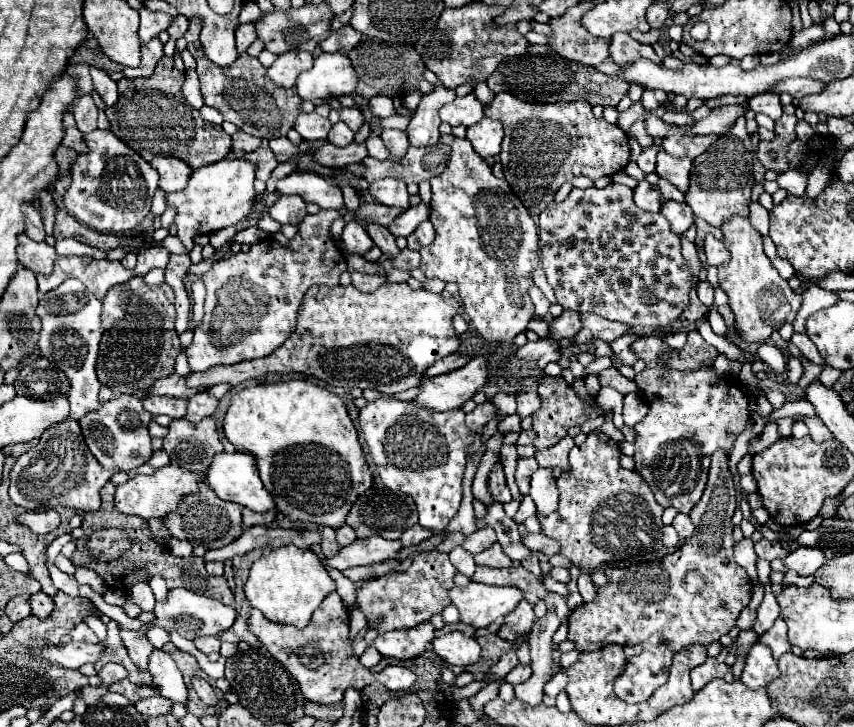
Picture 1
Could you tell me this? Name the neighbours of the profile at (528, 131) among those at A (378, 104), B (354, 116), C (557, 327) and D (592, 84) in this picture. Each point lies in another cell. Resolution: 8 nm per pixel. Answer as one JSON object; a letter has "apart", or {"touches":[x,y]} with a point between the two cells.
{"A":"apart","B":"apart","C":"apart","D":{"touches":[541,102]}}

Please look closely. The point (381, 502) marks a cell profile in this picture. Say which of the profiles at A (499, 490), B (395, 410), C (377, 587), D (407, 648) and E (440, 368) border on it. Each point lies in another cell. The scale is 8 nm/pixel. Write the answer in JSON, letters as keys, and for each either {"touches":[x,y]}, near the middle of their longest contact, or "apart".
{"A":"apart","B":{"touches":[406,494]},"C":"apart","D":"apart","E":"apart"}

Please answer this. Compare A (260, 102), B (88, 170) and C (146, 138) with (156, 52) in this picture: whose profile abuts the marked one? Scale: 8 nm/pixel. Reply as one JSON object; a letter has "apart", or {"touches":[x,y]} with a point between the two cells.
{"A":"apart","B":"apart","C":{"touches":[145,76]}}

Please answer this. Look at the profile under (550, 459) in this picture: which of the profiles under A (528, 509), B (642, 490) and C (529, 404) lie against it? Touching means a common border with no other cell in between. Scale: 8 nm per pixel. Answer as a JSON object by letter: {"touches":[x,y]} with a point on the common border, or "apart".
{"A":"apart","B":{"touches":[568,459]},"C":"apart"}

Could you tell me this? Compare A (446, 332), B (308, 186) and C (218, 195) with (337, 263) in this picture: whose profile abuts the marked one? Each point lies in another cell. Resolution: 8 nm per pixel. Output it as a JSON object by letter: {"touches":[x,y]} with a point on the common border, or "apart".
{"A":{"touches":[275,348]},"B":{"touches":[332,208]},"C":"apart"}

